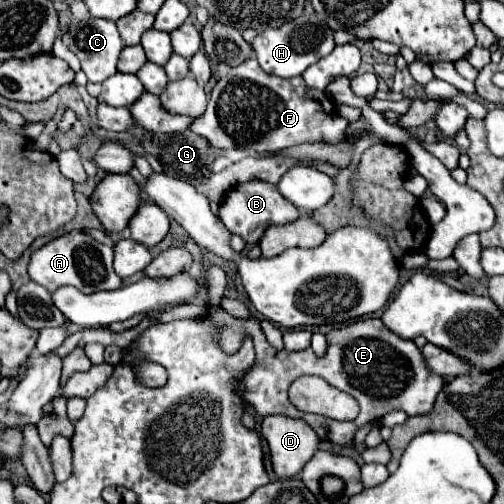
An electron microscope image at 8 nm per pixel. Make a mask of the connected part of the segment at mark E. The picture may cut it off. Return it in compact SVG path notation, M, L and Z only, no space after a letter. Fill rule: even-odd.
M210 306L206 318L213 325L220 326L222 332L219 335L219 345L222 352L226 352L226 354L234 354L240 348L245 335L252 336L254 348L256 348L256 362L236 384L236 394L240 398L244 398L256 410L256 414L260 414L262 418L274 416L274 414L288 416L288 418L300 418L300 420L308 422L322 440L332 440L340 446L350 444L354 438L354 432L358 428L362 428L368 422L380 420L388 412L402 410L408 416L432 412L436 396L448 384L440 374L434 374L426 366L426 360L424 360L420 348L412 340L402 340L402 338L394 336L390 330L386 330L386 326L382 324L380 318L364 318L364 320L358 320L358 322L352 322L348 326L328 332L326 334L328 350L326 350L326 356L322 356L322 358L314 356L312 348L302 350L302 352L288 352L288 350L276 352L268 344L264 332L260 328L260 320L254 316L236 318L230 312L226 312L222 306ZM300 376L322 376L332 386L352 394L360 402L358 418L352 422L340 422L334 418L318 416L318 414L298 412L288 398L288 388Z

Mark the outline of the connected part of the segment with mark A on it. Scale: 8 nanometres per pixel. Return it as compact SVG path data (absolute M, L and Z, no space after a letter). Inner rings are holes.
M80 230L64 234L36 250L30 258L28 274L48 292L56 292L60 286L74 286L86 294L92 294L98 290L116 290L122 286L122 278L118 278L112 268L112 248L92 240Z

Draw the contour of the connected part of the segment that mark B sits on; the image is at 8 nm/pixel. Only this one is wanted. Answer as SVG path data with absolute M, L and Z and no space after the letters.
M250 180L250 182L240 182L240 184L232 186L218 212L220 212L224 226L230 232L242 236L244 242L248 242L248 244L258 244L258 240L262 238L262 234L268 226L288 224L288 222L294 222L300 218L298 208L294 204L290 204L286 198L282 198L282 194L278 192L278 188L274 184L262 182L262 180Z

